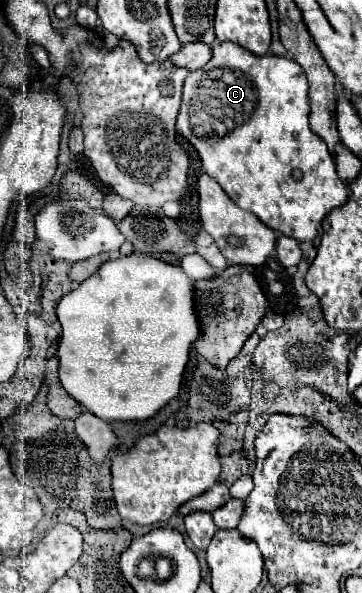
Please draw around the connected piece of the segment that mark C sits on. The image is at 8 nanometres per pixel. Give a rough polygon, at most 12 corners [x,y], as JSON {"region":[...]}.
{"region":[[212,44],[176,130],[300,242],[346,202],[290,58]]}

